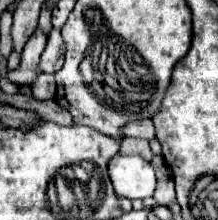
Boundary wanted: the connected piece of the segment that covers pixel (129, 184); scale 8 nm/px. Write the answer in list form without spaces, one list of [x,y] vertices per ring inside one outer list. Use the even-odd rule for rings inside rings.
[[[116,154],[108,162],[108,174],[116,196],[128,200],[142,200],[154,194],[156,176],[150,162],[140,156],[122,156]]]

